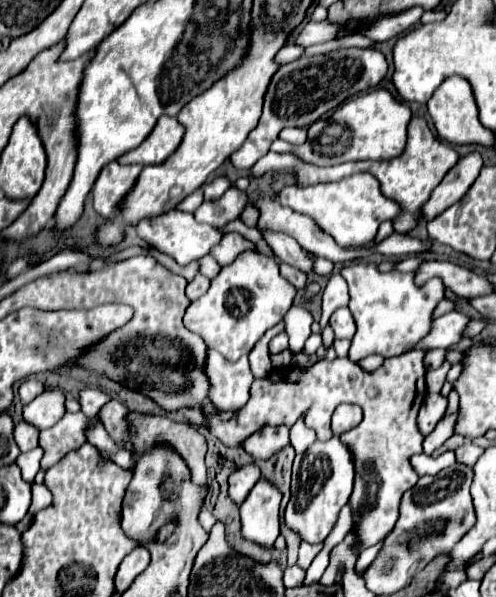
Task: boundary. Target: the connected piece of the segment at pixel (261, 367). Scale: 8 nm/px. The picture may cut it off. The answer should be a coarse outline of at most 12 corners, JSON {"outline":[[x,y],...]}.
{"outline":[[283,321],[269,329],[248,354],[251,372],[263,378],[273,370],[268,345],[283,330]]}

